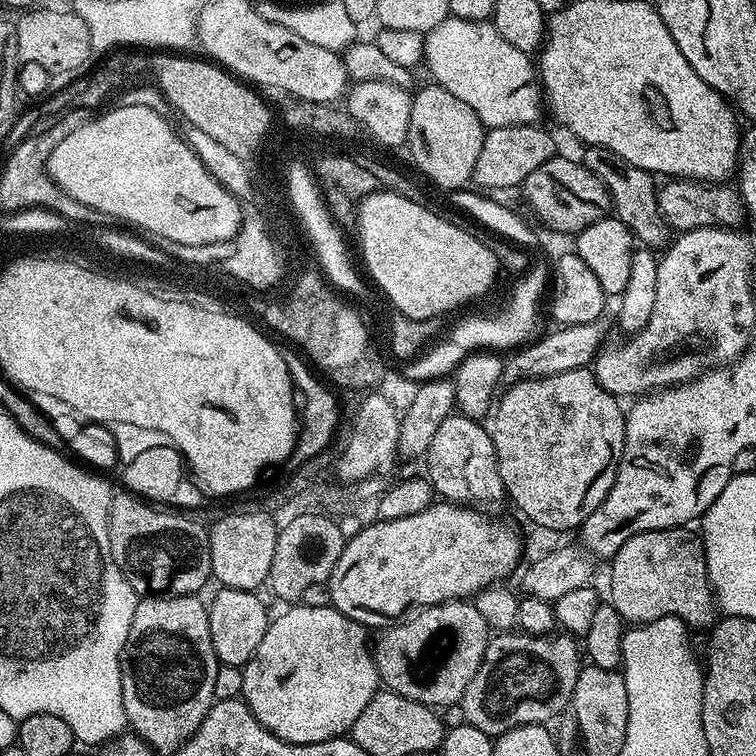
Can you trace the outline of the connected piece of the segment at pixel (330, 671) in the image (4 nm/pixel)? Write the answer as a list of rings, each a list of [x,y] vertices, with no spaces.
[[[300,602],[285,608],[288,609],[277,620],[275,617],[269,623],[258,650],[254,650],[243,667],[242,699],[262,727],[291,744],[313,744],[343,737],[351,733],[358,714],[366,710],[370,698],[381,687],[369,629],[331,606],[319,608]]]

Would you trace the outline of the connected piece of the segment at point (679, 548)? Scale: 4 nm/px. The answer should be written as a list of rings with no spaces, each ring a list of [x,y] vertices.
[[[663,528],[660,531],[646,531],[632,535],[617,550],[610,564],[610,596],[608,602],[617,610],[625,623],[631,625],[648,624],[658,618],[676,616],[691,629],[711,627],[718,616],[712,585],[705,564],[703,541],[684,528]]]

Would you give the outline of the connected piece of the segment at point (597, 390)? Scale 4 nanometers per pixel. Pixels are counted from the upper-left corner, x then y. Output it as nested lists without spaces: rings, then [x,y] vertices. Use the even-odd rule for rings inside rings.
[[[588,368],[520,380],[507,391],[505,396],[503,393],[499,397],[490,423],[498,470],[502,474],[507,499],[513,500],[520,507],[521,514],[540,528],[549,528],[552,532],[579,529],[586,518],[598,510],[610,486],[614,486],[620,455],[624,452],[626,412],[623,407],[620,409],[621,401],[608,393]]]

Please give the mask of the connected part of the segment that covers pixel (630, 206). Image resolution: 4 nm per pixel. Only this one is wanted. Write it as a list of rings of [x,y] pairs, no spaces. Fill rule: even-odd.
[[[588,146],[583,151],[582,163],[586,166],[586,170],[593,172],[608,191],[608,197],[612,200],[611,211],[616,219],[621,220],[629,228],[633,237],[641,245],[652,250],[659,249],[659,244],[663,245],[669,239],[670,232],[660,217],[656,201],[658,186],[656,182],[652,182],[653,173],[642,170],[633,164],[625,164],[621,156],[614,154],[614,150],[606,150],[602,146]]]

